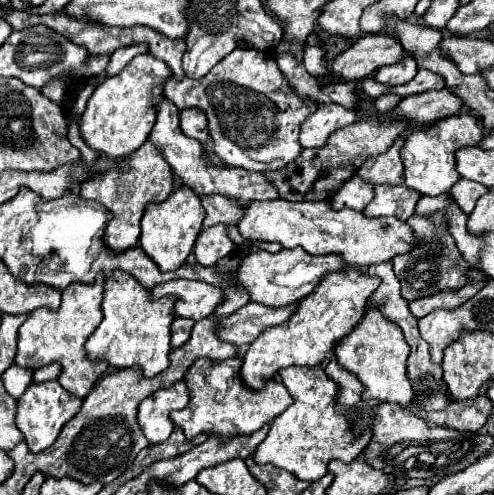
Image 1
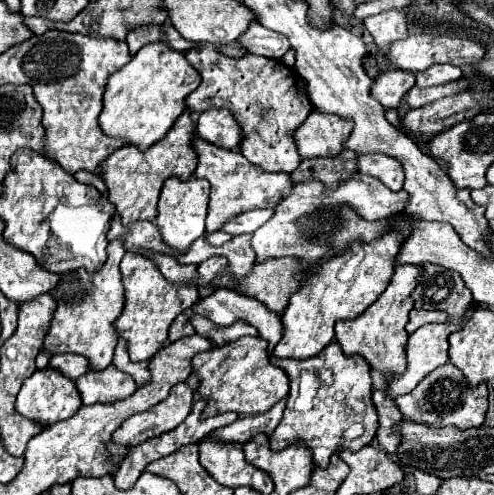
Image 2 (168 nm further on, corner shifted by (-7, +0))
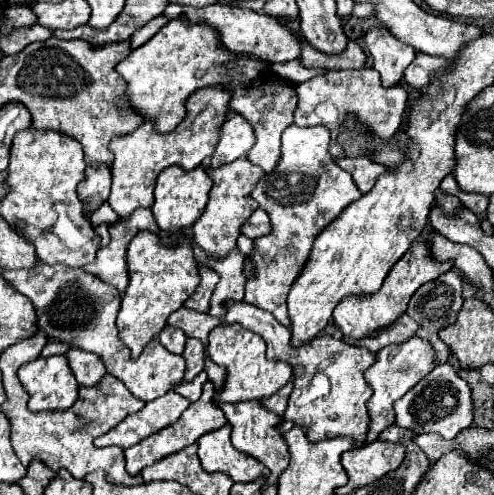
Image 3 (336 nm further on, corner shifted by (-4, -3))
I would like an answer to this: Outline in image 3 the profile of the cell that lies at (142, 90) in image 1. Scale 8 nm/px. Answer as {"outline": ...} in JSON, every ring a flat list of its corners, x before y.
{"outline":[[182,16,170,20,146,44,132,50,116,70,128,82,128,98,132,108,136,108,146,120,152,120,158,132,170,132,186,116,184,104,196,88,212,84,228,84,232,88,242,86,256,80,266,70,266,64,250,56,224,50,218,32,212,30,212,26,192,26,188,18]]}

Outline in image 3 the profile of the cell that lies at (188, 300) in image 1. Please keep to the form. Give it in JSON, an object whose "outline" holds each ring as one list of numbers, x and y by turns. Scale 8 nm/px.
{"outline":[[228,302,228,314,224,314,222,320,226,324,240,322,240,326,260,334,268,344,266,356,270,360,290,362,296,378,304,374,306,379,293,380,294,388,288,408,284,412,284,420,304,426,312,442,336,436,352,436,356,438,358,446,364,444,370,426,366,402,372,396,372,388,364,380,364,370,374,364,374,352,356,348,334,336,316,336,312,342,306,342,304,346,292,346,292,332,288,328,278,324,276,318,272,318,272,314,268,314,266,310,248,306,246,302]]}

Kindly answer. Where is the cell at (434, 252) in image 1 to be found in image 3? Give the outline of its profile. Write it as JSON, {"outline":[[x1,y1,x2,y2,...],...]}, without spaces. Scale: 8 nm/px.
{"outline":[[454,270,444,272,434,282,428,282,428,284,420,286,416,290,416,294,412,296,412,300,410,300,410,306,408,306,406,314,420,324,420,328,416,330,416,336,424,338,424,340,428,340,432,344,436,364,446,364,448,358,450,358,450,348,438,338,438,330,442,330,444,326,450,326,452,322,456,322,456,314,460,312,462,304,464,304,464,298,462,298,462,278]]}

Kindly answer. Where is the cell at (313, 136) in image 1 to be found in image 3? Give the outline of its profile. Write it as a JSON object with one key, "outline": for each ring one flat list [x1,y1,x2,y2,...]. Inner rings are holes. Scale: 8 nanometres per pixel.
{"outline":[[294,124,288,126,282,134,282,156,280,156,274,172,258,182,258,184,262,184,262,190,258,190,258,186,252,190,252,198,258,202,258,206,262,210,268,212,268,216,272,220,272,234,256,238,253,241,254,248,249,257,256,264,256,278,246,282,244,300,252,306,258,306,258,308,270,312,286,328,290,328,286,296,288,296,294,280,300,276,304,262,310,256,314,238,350,202,354,202,362,196,360,190,356,190,352,176,348,172,340,170,336,166,334,158,328,154,328,142,330,142,330,134,324,126,312,126,312,128,298,128],[294,172,300,174,298,184,286,184,280,190,274,188,276,180,280,180,280,178,288,180,288,176]]}

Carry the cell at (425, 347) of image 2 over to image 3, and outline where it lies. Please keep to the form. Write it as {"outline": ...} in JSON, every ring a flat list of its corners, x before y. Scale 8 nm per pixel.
{"outline":[[412,336,412,338,408,338,406,342,400,342,400,344,390,344,384,350,378,352,376,364,372,364,366,370,366,382,370,384,374,394,368,400,370,430,368,430,368,438,366,438,364,444,370,444,370,442,378,440,380,432,394,424,394,408,392,408,392,404,398,398,402,398,410,388,414,388,432,368,434,368,432,346,428,346,428,342,424,342,422,338,416,338,416,336]]}

